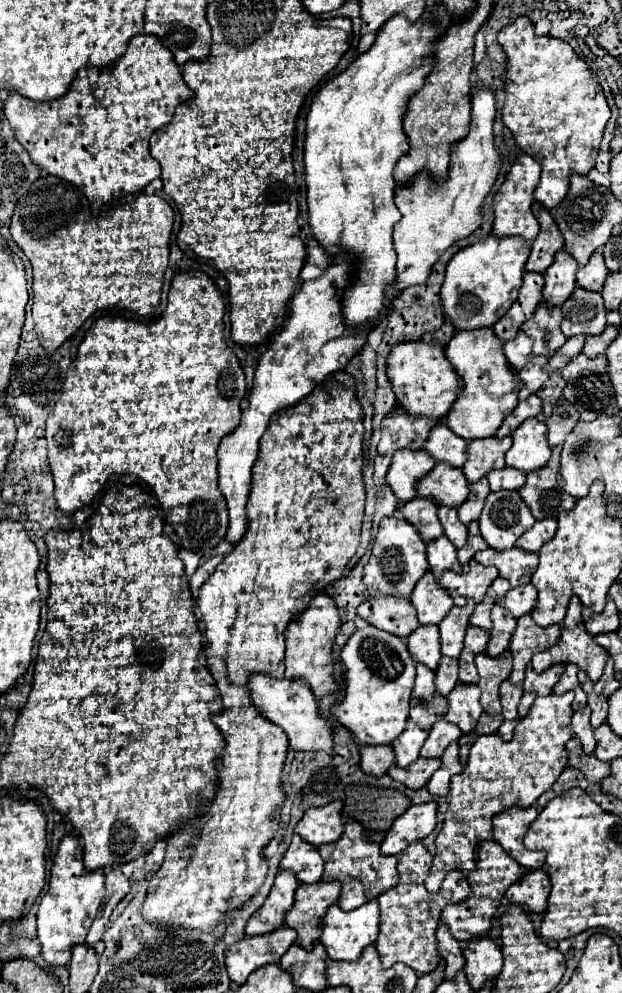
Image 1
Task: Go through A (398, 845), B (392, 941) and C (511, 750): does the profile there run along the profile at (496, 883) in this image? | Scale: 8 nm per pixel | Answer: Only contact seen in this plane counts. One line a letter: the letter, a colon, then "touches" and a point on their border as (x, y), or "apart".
A: apart
B: touches (463, 899)
C: touches (476, 852)

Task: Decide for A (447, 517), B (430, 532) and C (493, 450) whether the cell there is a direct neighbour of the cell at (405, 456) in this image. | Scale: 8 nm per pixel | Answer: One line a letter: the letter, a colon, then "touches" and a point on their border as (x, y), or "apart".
A: apart
B: touches (409, 500)
C: apart

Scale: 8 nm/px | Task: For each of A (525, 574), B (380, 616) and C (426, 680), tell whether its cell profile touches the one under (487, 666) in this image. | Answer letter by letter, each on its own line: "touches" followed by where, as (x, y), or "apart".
A: apart
B: apart
C: apart

